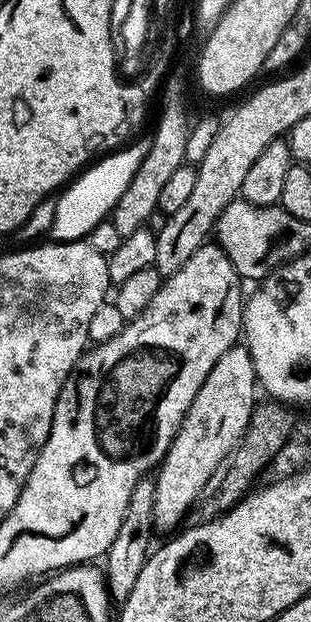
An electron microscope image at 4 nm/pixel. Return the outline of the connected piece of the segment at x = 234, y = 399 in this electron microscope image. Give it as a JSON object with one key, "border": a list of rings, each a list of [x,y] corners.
{"border":[[[235,346],[227,350],[227,354],[223,354],[223,358],[215,362],[215,366],[211,366],[207,382],[199,386],[195,402],[191,402],[180,430],[156,469],[154,529],[176,529],[188,517],[189,509],[201,499],[213,473],[229,459],[229,453],[237,447],[247,430],[259,400],[257,392],[259,393],[257,375],[248,348]]]}

